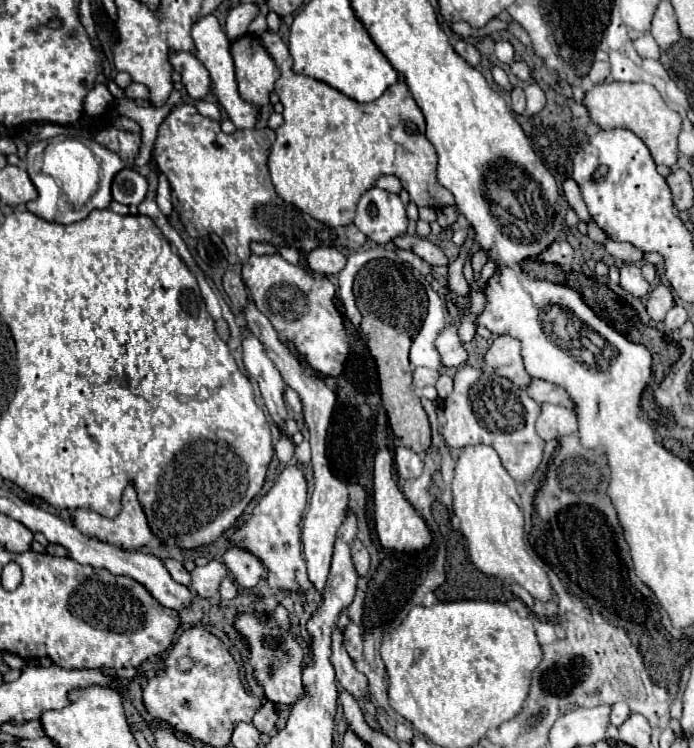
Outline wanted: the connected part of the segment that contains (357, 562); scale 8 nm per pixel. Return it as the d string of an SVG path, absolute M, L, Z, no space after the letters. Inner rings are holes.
M358 539L352 545L352 559L354 559L354 567L356 567L358 575L366 575L368 567L370 567L370 555L368 555L366 547Z

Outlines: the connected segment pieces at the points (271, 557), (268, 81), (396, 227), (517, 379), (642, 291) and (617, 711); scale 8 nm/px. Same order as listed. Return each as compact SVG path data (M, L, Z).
M298 465L286 467L274 487L256 503L250 519L230 535L230 543L256 555L268 569L268 585L276 591L308 591L312 587L306 575L306 561L302 557L300 521L308 501L308 483Z
M250 33L234 41L230 45L230 53L236 67L240 97L256 109L266 107L270 93L274 91L274 83L280 77L272 57L264 51L258 37Z
M372 187L358 203L354 225L374 243L386 245L406 233L408 217L398 195Z
M500 335L492 341L486 357L484 357L486 365L494 367L498 375L510 379L516 385L528 385L530 383L530 375L524 369L524 361L522 361L522 353L520 353L520 341L510 337L510 335Z
M628 263L628 265L622 267L622 271L620 271L620 287L624 291L628 291L630 295L634 295L634 297L644 297L652 289L652 285L642 277L640 267L634 265L634 263Z
M616 703L616 705L612 705L610 725L612 725L612 727L620 727L620 725L628 719L630 713L632 713L632 711L630 711L630 707L628 707L626 703Z

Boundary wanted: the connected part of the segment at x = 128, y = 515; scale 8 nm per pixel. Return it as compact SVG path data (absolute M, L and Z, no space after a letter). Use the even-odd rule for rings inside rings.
M128 483L128 487L122 493L122 509L120 509L120 513L116 517L102 517L102 515L98 515L96 511L90 511L90 509L76 509L74 511L74 525L82 533L98 537L100 541L112 543L112 545L116 545L120 549L140 549L148 541L154 539L154 533L148 527L148 519L144 515L144 509L142 509L138 497L136 497L136 489L134 489L132 483Z

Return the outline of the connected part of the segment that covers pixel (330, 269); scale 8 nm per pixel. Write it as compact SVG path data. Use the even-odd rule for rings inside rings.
M318 247L306 257L308 257L308 267L320 275L340 273L346 265L346 255L334 247Z

